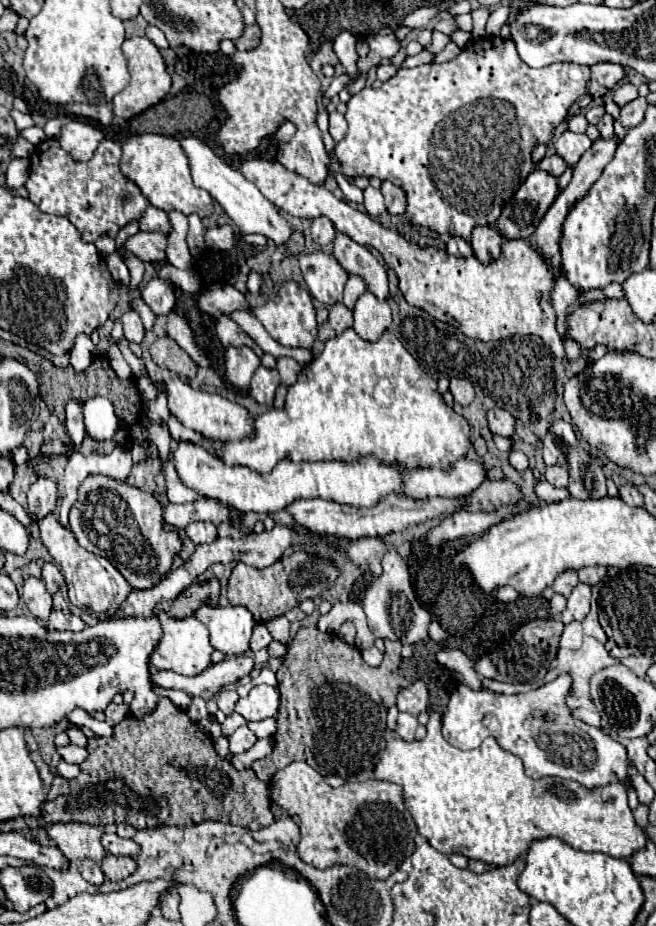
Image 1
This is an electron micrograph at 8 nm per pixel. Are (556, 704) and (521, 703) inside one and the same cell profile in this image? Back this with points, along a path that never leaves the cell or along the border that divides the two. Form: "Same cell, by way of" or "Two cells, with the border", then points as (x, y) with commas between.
Same cell, by way of (540, 702)

